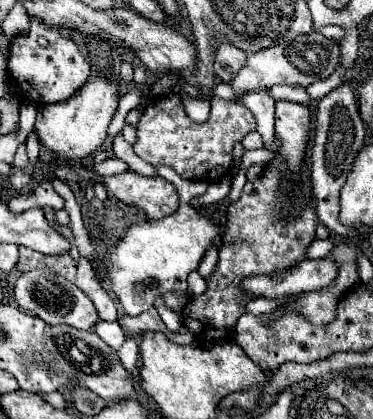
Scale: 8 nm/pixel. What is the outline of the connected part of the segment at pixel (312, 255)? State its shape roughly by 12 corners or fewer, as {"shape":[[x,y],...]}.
{"shape":[[330,239],[312,241],[308,259],[322,259],[332,251]]}

